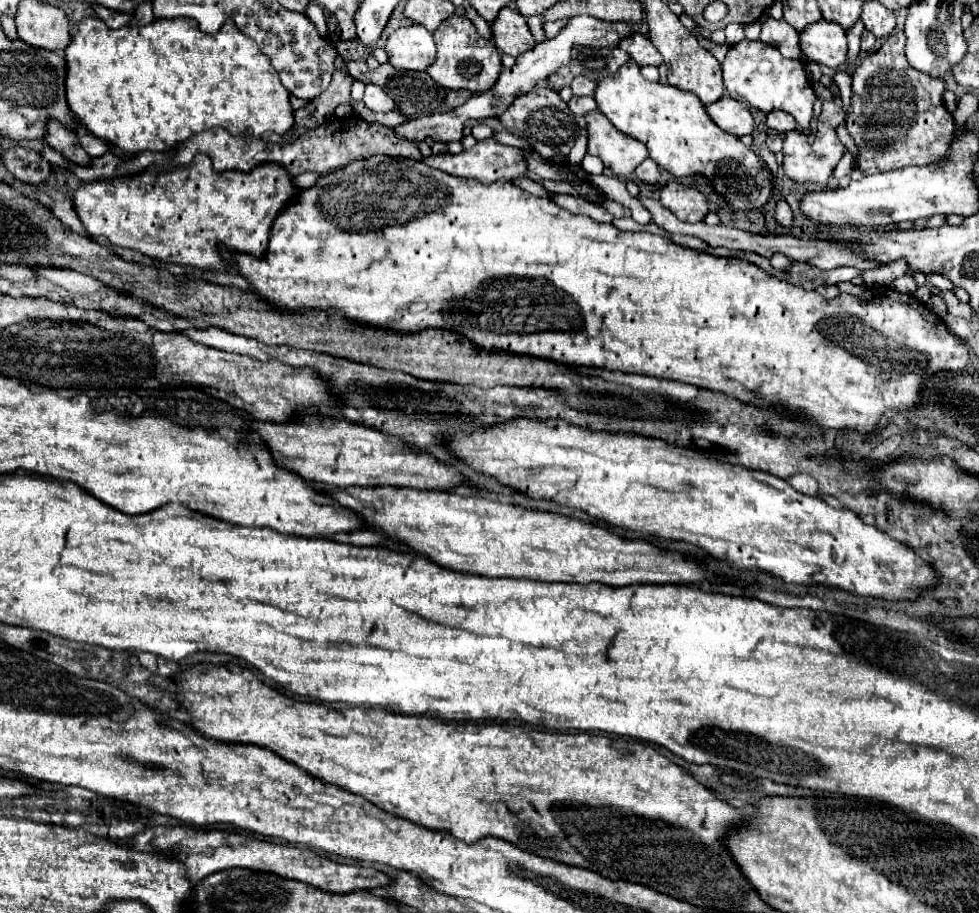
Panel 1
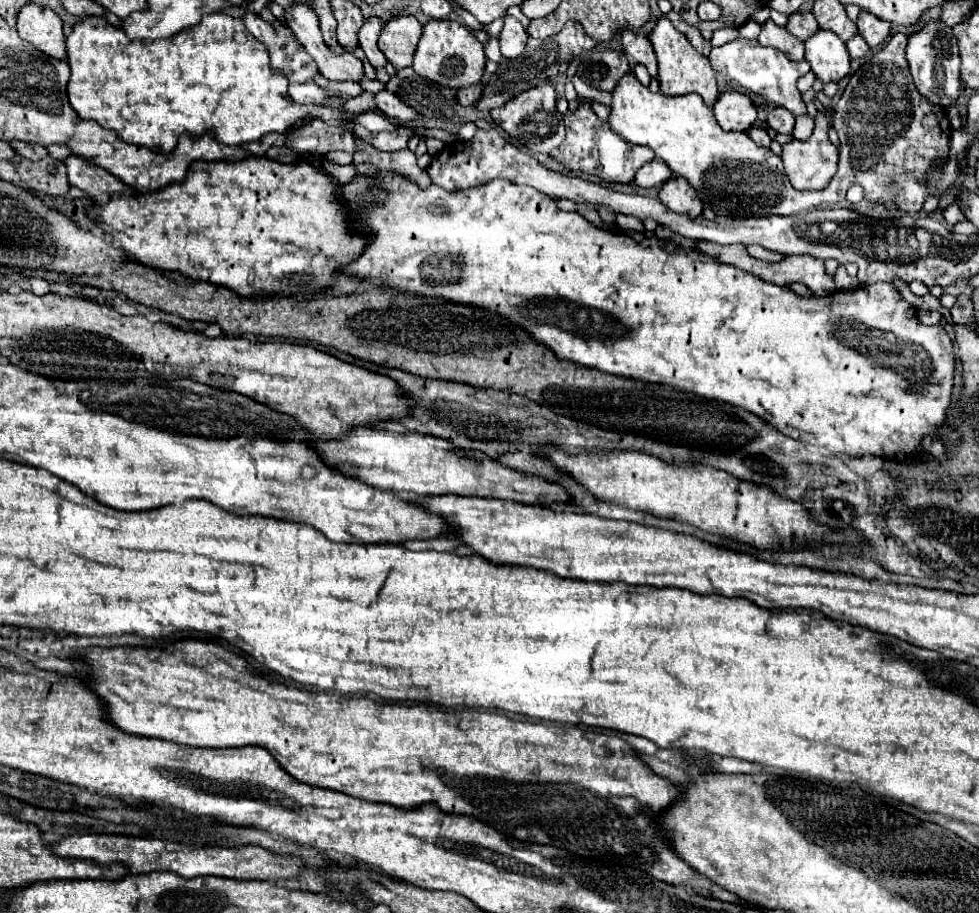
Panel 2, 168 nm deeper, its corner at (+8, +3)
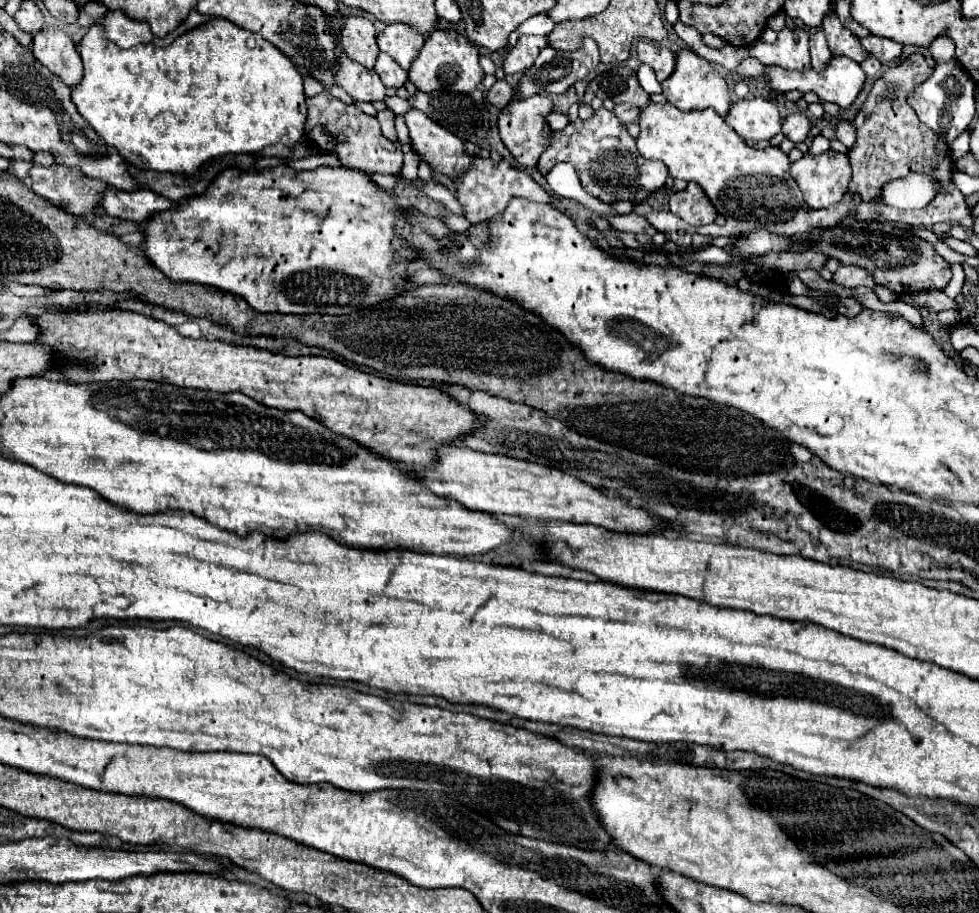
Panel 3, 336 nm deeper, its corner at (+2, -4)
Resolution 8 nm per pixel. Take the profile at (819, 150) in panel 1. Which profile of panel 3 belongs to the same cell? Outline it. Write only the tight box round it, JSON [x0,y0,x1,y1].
[791,150,851,208]

